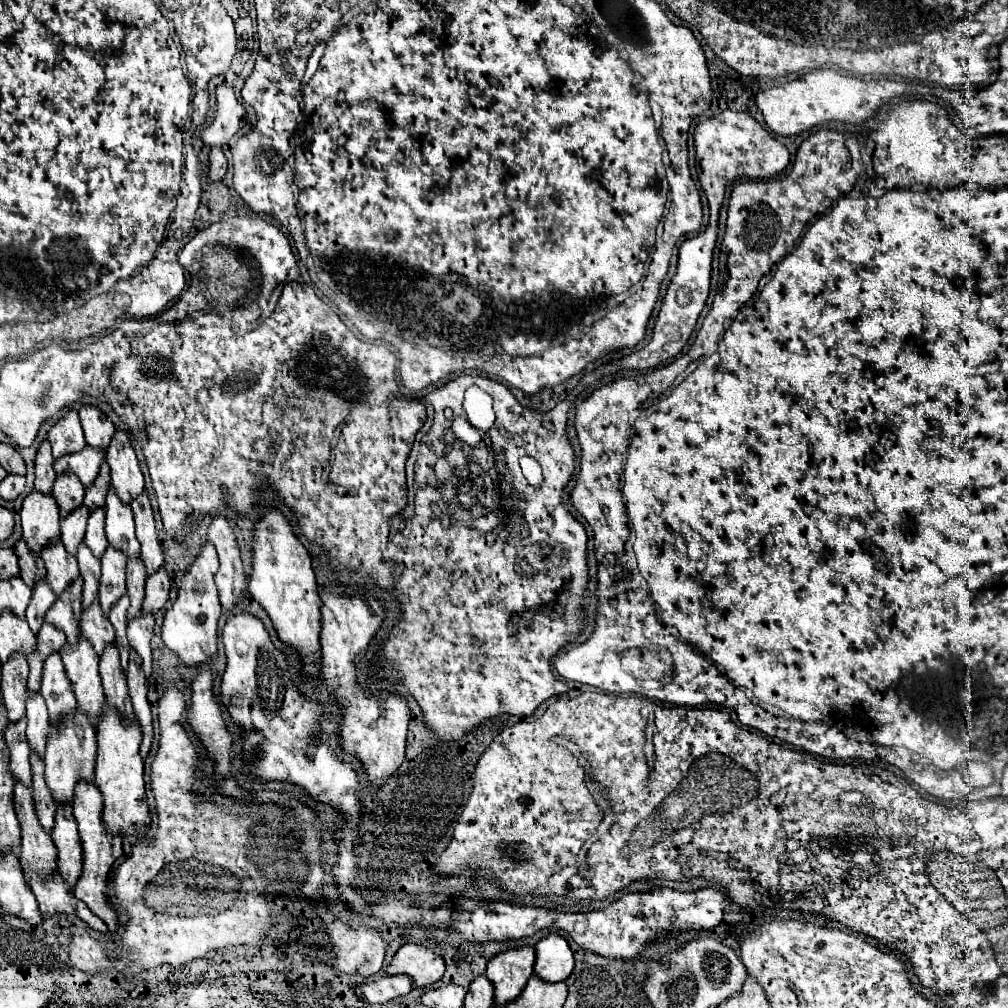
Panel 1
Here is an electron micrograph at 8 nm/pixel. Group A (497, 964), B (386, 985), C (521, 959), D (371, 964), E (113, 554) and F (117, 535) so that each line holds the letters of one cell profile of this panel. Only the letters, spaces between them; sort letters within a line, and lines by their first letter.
A C
B
D
E
F

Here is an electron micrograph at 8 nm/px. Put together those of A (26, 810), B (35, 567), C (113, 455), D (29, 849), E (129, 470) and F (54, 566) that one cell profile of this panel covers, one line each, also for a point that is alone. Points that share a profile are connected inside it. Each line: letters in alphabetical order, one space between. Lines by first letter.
A D
B
C E
F

